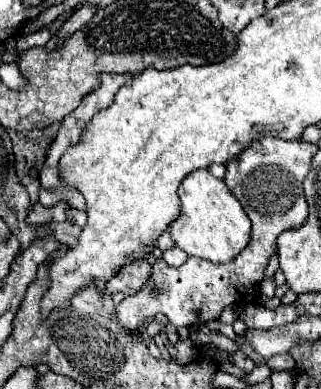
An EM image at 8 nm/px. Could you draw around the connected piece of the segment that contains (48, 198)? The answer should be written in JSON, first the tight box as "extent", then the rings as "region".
{"extent":[38,188,62,208],"region":[[[40,188],[40,198],[38,200],[48,208],[48,206],[54,206],[54,204],[62,202],[62,196],[60,196],[60,192],[50,192],[46,188]]]}

